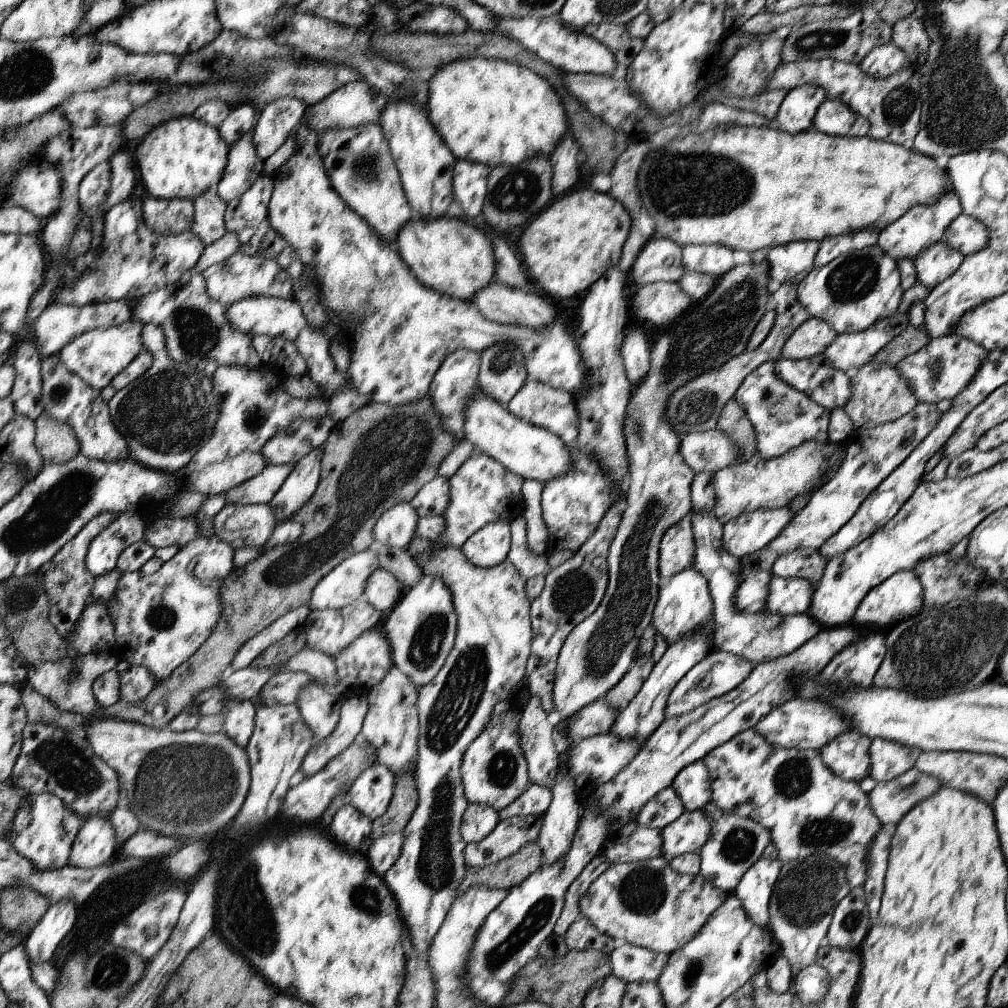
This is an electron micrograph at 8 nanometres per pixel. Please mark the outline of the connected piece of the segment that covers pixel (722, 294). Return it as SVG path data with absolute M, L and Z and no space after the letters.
M766 259L762 262L755 264L747 264L742 266L736 266L732 270L729 270L725 275L722 275L717 279L717 283L715 287L702 299L698 301L692 301L692 304L688 307L688 310L683 311L676 323L672 323L666 329L658 330L658 336L654 336L653 346L650 349L650 368L648 374L643 379L642 383L639 383L637 387L634 387L633 392L631 394L627 409L626 409L626 419L625 419L625 441L627 446L627 459L629 462L629 471L628 474L624 477L623 484L626 488L626 496L627 496L627 504L625 506L617 533L614 535L612 539L612 544L610 545L608 554L607 554L607 563L609 570L609 581L607 584L607 589L605 590L603 599L601 600L600 606L590 615L588 618L585 618L582 622L579 622L573 629L572 632L566 637L566 640L563 642L561 651L559 652L559 657L557 660L557 667L555 670L555 681L553 686L553 703L555 709L559 712L559 724L555 727L558 730L560 735L568 740L568 747L559 754L560 760L560 773L555 777L555 784L552 786L553 797L550 803L550 806L547 808L543 816L543 823L539 832L539 837L537 838L537 843L540 845L542 858L541 858L541 868L552 866L557 862L563 860L566 856L567 851L570 850L571 842L573 841L575 832L577 831L577 826L579 825L579 819L581 818L580 814L580 802L581 797L575 792L575 784L573 778L569 775L567 771L567 761L562 761L561 758L567 753L567 750L571 747L570 740L567 738L569 735L569 731L566 731L565 728L569 727L569 718L574 717L576 713L579 712L580 709L583 709L587 704L591 702L596 702L598 699L602 699L605 694L613 687L618 684L622 680L622 677L626 674L626 671L630 668L631 664L636 660L635 652L637 651L637 646L639 643L639 638L642 636L644 629L651 624L651 620L653 617L653 610L655 609L657 600L659 599L659 590L661 589L661 582L659 578L659 547L661 544L661 540L663 536L666 534L666 531L674 526L677 522L680 522L686 515L690 514L693 506L691 503L691 484L695 475L695 472L684 462L682 456L679 453L679 442L682 440L677 432L672 428L672 425L665 418L665 408L667 398L679 387L683 384L686 384L689 380L696 378L699 374L704 374L706 371L712 370L713 368L719 367L721 364L728 362L731 358L734 358L736 355L740 355L745 351L746 344L754 327L760 322L760 319L764 316L764 313L771 306L771 298L770 292L768 290L768 282L769 282L769 266L767 265Z

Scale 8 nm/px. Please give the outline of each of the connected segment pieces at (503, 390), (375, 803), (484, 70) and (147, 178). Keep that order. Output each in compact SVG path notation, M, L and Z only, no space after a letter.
M498 343L480 353L478 390L500 405L507 405L527 382L524 349Z
M378 762L363 770L351 784L349 803L360 814L376 820L388 808L395 787L395 774Z
M472 57L465 59L458 59L447 65L440 66L437 71L430 76L429 82L429 98L427 102L427 116L430 122L434 124L436 132L440 134L440 138L444 141L444 144L450 149L450 152L460 160L470 160L472 162L482 162L490 168L494 166L514 166L514 164L520 164L524 160L530 160L534 156L540 156L546 152L546 156L552 152L558 146L558 142L562 140L562 136L566 136L569 133L569 122L567 120L567 114L563 100L559 94L556 94L557 90L539 74L536 74L532 69L521 67L518 63L511 63L500 59L487 59L482 57Z
M193 116L170 119L154 127L134 156L140 178L155 199L192 199L217 185L229 164L229 144L217 127Z

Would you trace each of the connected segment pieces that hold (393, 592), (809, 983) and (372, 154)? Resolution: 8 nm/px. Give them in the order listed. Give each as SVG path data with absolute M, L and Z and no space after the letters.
M380 567L367 579L363 594L376 610L384 613L393 610L404 596L405 588L387 570Z
M815 962L800 969L793 978L795 994L804 1003L817 1003L828 990L829 972Z
M373 124L332 129L320 138L321 157L334 190L386 243L395 247L400 229L415 215L407 201L383 128Z

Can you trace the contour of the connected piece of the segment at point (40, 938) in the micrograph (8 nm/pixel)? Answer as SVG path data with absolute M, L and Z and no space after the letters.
M72 901L51 904L41 921L24 940L29 962L34 965L50 963L62 938L74 928L76 908Z

